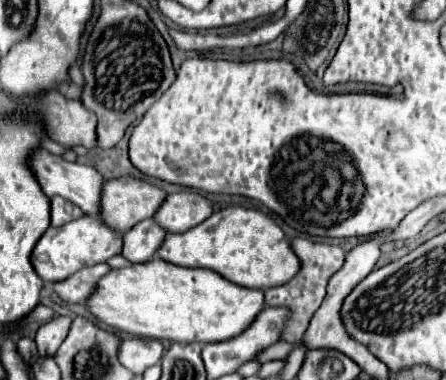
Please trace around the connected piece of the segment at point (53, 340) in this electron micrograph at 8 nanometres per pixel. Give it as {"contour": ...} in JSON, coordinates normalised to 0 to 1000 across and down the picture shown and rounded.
{"contour":[[[132,832],[87,863],[78,900],[83,900],[83,921],[87,921],[92,942],[114,942],[123,932],[123,921],[141,905],[141,895],[155,874],[155,858],[159,858],[159,837]]]}

